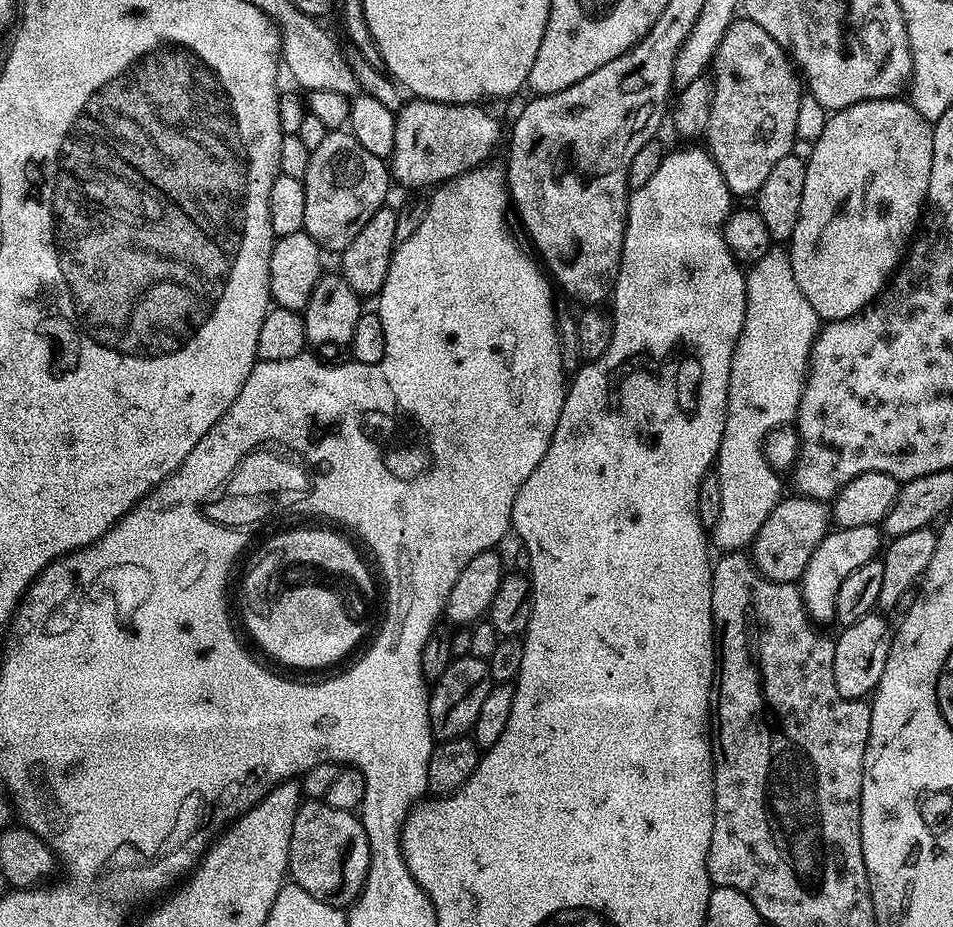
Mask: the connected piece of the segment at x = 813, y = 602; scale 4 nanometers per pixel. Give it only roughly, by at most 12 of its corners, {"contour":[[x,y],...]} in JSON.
{"contour":[[877,525],[833,527],[798,581],[809,613],[835,617],[834,598],[877,559]]}

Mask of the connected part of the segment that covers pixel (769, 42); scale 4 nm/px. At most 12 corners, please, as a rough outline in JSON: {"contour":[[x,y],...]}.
{"contour":[[733,20],[706,148],[733,197],[792,155],[802,80]]}

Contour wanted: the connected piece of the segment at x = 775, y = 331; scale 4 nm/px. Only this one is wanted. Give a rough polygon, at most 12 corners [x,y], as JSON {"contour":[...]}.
{"contour":[[791,255],[746,272],[710,540],[747,549],[782,498],[795,421],[822,327]]}

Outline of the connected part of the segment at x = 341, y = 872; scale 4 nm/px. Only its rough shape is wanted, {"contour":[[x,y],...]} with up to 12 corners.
{"contour":[[308,798],[294,818],[288,876],[343,909],[371,853],[359,815]]}

